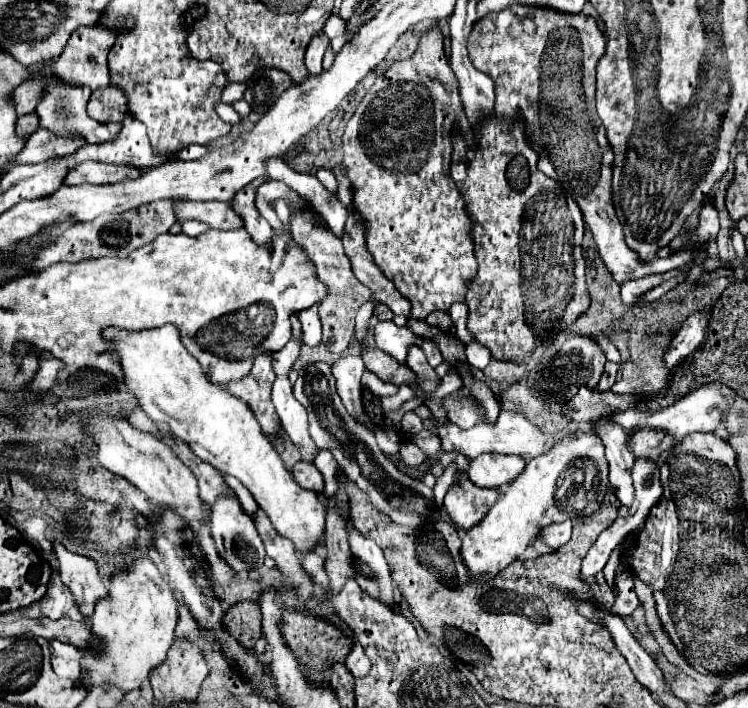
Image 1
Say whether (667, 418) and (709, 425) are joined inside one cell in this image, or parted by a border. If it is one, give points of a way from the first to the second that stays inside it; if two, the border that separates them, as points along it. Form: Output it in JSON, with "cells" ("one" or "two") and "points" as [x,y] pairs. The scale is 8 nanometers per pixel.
{"cells":"one","points":[[689,425]]}

